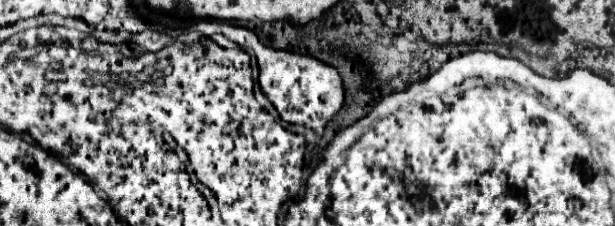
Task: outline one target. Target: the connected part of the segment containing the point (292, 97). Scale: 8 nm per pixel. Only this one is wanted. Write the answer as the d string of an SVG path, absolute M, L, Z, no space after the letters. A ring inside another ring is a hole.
M202 20L200 28L204 36L212 36L216 32L224 34L226 38L234 41L240 47L250 47L256 52L258 68L260 68L260 88L268 96L268 100L276 106L282 120L288 124L302 124L306 128L312 128L316 134L323 134L326 124L338 114L338 110L344 104L344 82L338 70L330 64L324 64L322 60L298 54L298 52L286 52L286 50L274 50L270 46L264 46L256 32L234 26L220 20Z

